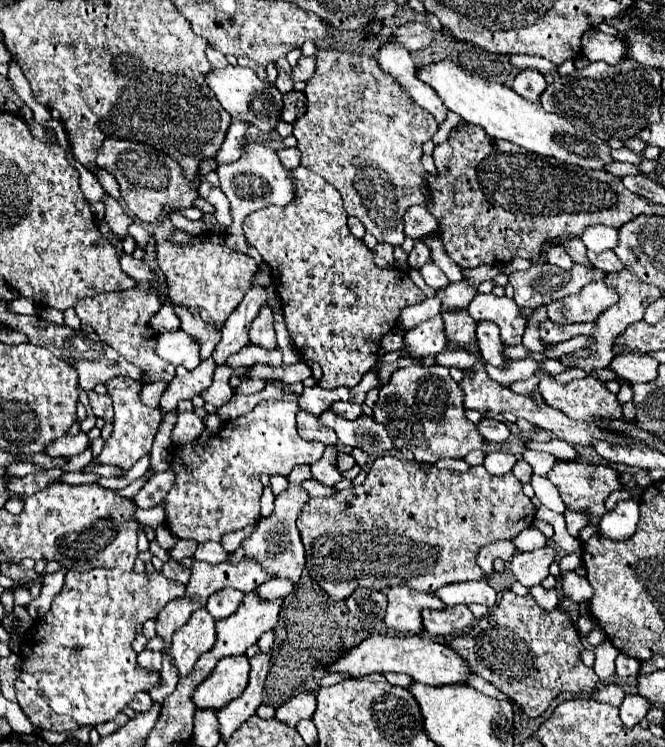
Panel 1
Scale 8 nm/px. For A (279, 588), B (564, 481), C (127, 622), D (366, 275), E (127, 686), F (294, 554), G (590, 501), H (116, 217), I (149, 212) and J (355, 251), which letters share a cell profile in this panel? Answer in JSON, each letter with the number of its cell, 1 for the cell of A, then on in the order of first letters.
{"A":1,"B":2,"C":3,"D":4,"E":3,"F":5,"G":2,"H":6,"I":7,"J":4}

